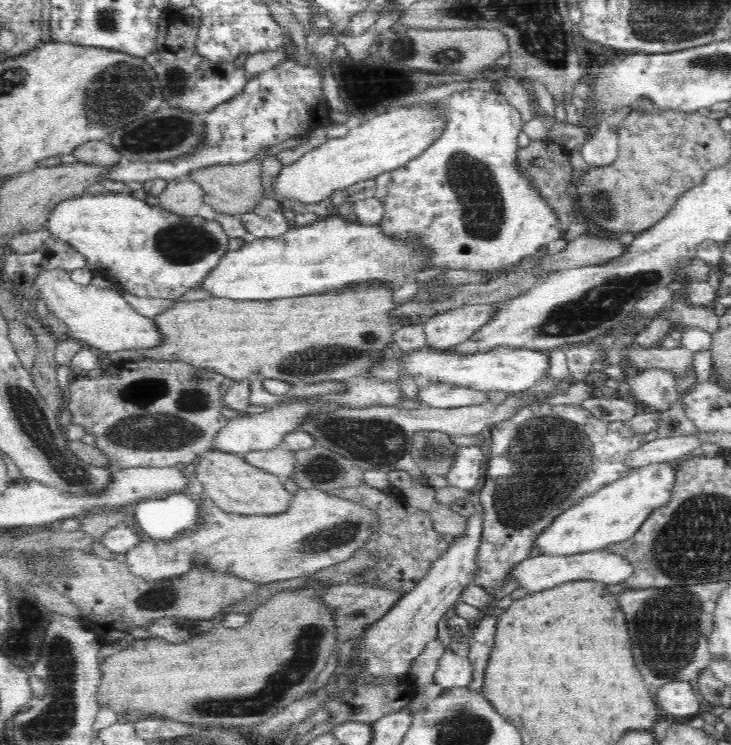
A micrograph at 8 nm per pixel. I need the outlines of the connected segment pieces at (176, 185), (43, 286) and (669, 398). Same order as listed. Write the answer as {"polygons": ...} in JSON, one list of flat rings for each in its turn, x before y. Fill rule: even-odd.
{"polygons":[[[184,176,167,181,164,192,159,196,159,207,178,216,198,216,205,204,204,197,203,188]],[[60,269,41,270,31,283,32,293,29,295,33,301,42,300,47,304,48,313,64,322,69,338,107,353,150,349,164,342,164,335,158,331,154,320,133,310,119,289,80,285,72,281,70,274,70,271]],[[642,367,638,375,626,375,625,382,631,387,631,398,644,404,644,410,662,412,674,406,680,398,676,388,677,377,666,369]]]}

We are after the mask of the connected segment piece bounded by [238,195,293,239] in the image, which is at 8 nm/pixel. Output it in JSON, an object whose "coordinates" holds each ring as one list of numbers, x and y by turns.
{"coordinates":[[266,195,263,200,258,203,256,208,242,213,238,217,243,222,248,234,253,234,256,239,276,238,279,237,280,234,284,234,293,225,293,222,288,222,284,215,282,215,283,211,281,203,276,200,273,195]]}

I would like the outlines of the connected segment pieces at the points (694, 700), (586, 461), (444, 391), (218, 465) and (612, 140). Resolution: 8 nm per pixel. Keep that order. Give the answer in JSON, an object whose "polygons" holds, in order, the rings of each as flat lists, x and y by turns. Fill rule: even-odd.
{"polygons":[[[668,682,656,692,656,698,656,702,666,714,672,714,679,720,702,713,700,702,690,682]],[[533,403,519,408,510,418,493,425,490,460,485,466,483,486,477,496,483,508,483,528,477,552,477,569,472,584,480,588,500,590,507,584,510,570,529,557,540,532,565,510,580,502,602,486,616,482,635,468,627,466,632,452,639,450,646,437,632,433,624,421,607,423,588,413,582,405,550,405]],[[430,383,418,392,418,399,432,408,458,408,484,404,488,393,466,387,456,387,446,383]],[[208,450,192,463,192,475,210,492,216,506,230,514,271,515,288,510,293,495,284,489,283,479,245,462,242,455]],[[598,127,590,133,586,142,578,150,591,169,604,169,612,164,618,156,618,140,616,129]]]}

